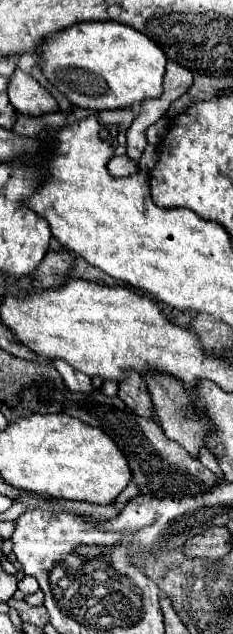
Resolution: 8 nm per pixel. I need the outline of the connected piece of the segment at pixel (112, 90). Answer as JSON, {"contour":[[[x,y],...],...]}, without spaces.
{"contour":[[[78,23],[46,39],[38,55],[44,61],[44,77],[64,93],[72,105],[82,109],[126,109],[146,99],[158,99],[164,91],[166,55],[146,35],[122,23]]]}

